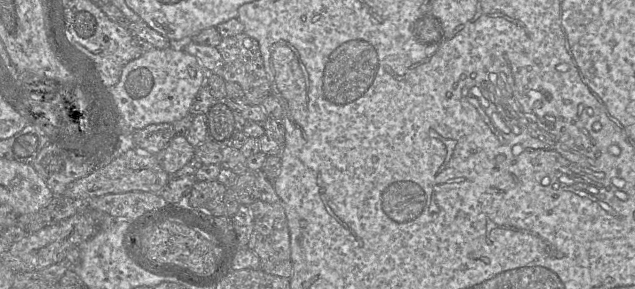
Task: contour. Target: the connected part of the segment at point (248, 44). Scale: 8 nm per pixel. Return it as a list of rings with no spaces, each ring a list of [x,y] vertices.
[[[242,32],[222,38],[216,48],[222,57],[222,67],[215,72],[219,72],[226,82],[238,83],[242,87],[249,105],[260,105],[270,94],[270,83],[257,40]]]

